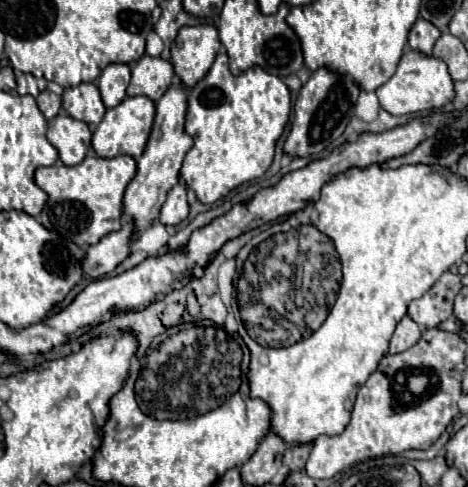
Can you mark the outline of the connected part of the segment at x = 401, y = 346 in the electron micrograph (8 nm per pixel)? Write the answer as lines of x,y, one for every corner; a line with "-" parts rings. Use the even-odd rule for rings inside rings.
405,316
395,328
395,334
393,334
391,346
389,346
389,354
405,352
419,340
419,336
421,336
421,328
409,316

